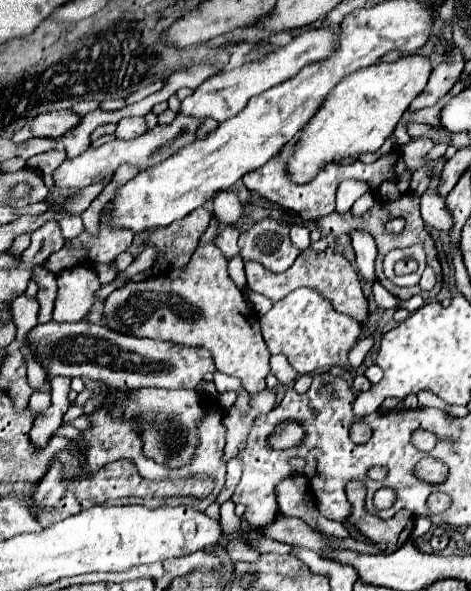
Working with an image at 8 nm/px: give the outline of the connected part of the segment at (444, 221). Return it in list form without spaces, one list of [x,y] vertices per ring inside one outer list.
[[[437,194],[421,196],[421,218],[429,228],[435,228],[435,230],[445,232],[451,228],[451,216],[447,214],[443,198]]]

